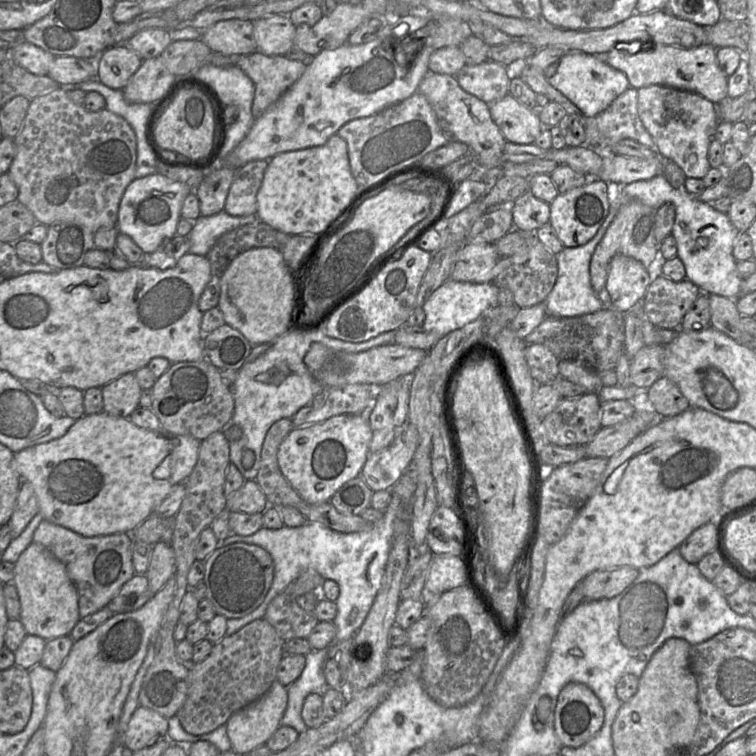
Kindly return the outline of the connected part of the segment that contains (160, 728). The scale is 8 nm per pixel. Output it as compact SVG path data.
M139 705L129 720L123 745L135 752L167 737L167 731L168 719Z

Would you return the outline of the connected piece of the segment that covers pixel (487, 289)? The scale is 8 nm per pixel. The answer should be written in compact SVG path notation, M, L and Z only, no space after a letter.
M448 279L423 304L425 320L422 328L427 332L436 332L444 337L476 320L486 309L498 306L498 293L499 288L492 282L477 284Z

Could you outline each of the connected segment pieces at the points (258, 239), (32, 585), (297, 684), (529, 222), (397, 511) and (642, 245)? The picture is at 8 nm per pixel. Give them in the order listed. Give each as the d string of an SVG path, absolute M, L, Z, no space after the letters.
M260 220L224 233L206 255L211 265L212 276L220 276L240 253L258 247L279 249L279 245L283 245L291 235L293 234L283 233Z
M31 543L14 566L15 585L20 599L20 621L27 634L46 641L69 635L80 620L78 592L65 565L41 544Z
M328 648L312 650L306 655L306 665L301 675L287 686L288 702L280 721L282 726L290 726L299 734L308 727L302 719L301 711L305 698L311 693L323 694L327 688L324 666Z
M530 190L520 195L512 206L513 227L519 231L536 231L549 222L550 205L536 198Z
M393 487L389 490L391 500L382 519L371 523L369 528L364 531L340 533L318 522L306 522L298 527L260 528L248 536L231 535L223 540L218 540L217 547L224 547L236 542L258 545L270 554L274 564L272 584L265 599L249 614L241 618L228 619L225 636L230 636L246 624L263 618L273 598L285 591L303 572L315 570L324 580L334 580L339 586L339 596L335 601L337 613L332 621L336 629L335 642L353 637L367 617L381 587L396 524L398 520L403 519L405 512L398 493Z
M632 200L622 204L617 215L597 244L590 261L590 282L596 293L605 288L610 260L617 254L632 257L640 261L646 268L655 268L661 272L659 248L655 239L655 213L657 209Z

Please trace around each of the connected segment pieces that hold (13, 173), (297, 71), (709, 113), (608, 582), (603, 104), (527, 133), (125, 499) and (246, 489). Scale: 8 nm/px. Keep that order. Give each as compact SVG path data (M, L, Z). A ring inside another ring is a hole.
M60 87L48 94L38 96L30 101L23 126L14 138L15 156L9 167L8 174L14 181L17 189L17 201L23 204L34 215L37 223L45 226L69 223L86 227L95 233L101 228L116 227L120 201L126 187L135 179L136 170L136 135L130 124L120 115L106 108L97 112L90 112L81 105L76 105L68 95L68 87Z
M255 51L248 55L235 57L235 65L242 69L253 81L255 93L252 104L254 120L259 118L272 104L274 104L304 73L306 63L291 60L285 55L265 55Z
M650 85L637 89L639 118L655 141L655 150L661 158L675 162L688 178L699 178L711 167L708 148L720 120L718 106L703 96L663 85Z
M622 566L601 569L588 574L583 580L585 600L611 599L621 594L638 577L640 570Z
M569 51L560 60L555 74L548 79L550 85L567 97L586 117L594 117L605 110L619 95L629 87L626 75L606 63L604 57L580 51Z
M509 93L491 103L489 109L507 142L533 144L542 131L539 116Z
M102 411L83 415L62 437L16 452L13 459L22 482L32 485L43 519L81 536L94 537L132 533L175 485L185 483L197 463L200 444L201 441L192 436L175 435L163 428L147 430L128 418Z
M246 480L238 490L226 497L228 512L263 513L269 506L265 494L255 480Z

